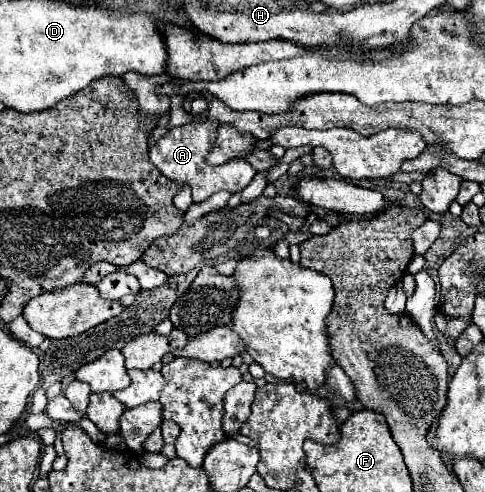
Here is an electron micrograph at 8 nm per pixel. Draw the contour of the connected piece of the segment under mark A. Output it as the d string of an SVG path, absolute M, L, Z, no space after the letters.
M205 120L205 122L189 122L177 128L171 128L163 138L159 138L155 144L149 146L149 160L155 164L155 168L165 174L171 180L177 182L187 182L191 184L193 192L193 202L203 202L211 194L219 190L227 192L241 192L257 174L257 170L247 162L247 160L229 160L221 166L211 166L207 164L207 154L211 146L215 144L215 130L219 128L219 122L215 120Z

